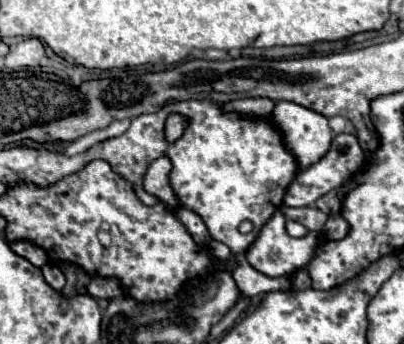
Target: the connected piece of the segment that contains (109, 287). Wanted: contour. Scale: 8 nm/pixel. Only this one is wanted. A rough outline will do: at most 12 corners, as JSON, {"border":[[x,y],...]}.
{"border":[[93,277],[87,291],[97,299],[123,293],[121,283],[109,277]]}

